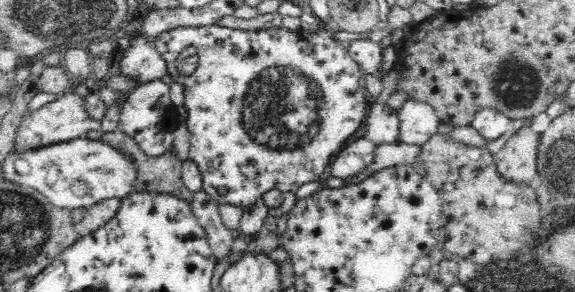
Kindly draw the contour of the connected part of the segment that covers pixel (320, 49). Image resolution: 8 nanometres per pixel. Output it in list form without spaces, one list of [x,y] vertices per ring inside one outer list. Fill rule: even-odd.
[[[215,24],[205,25],[203,27],[175,27],[171,31],[166,31],[153,38],[156,50],[161,54],[167,66],[167,73],[172,82],[179,83],[183,87],[183,107],[187,112],[187,132],[189,132],[189,156],[188,160],[197,164],[203,181],[202,190],[205,191],[211,199],[218,204],[230,204],[243,210],[240,219],[239,231],[243,235],[253,235],[255,233],[265,232],[265,220],[268,217],[279,219],[287,215],[296,203],[296,193],[298,189],[305,184],[317,181],[320,175],[325,172],[331,157],[340,153],[341,147],[345,148],[345,137],[353,135],[361,127],[361,123],[368,114],[370,100],[365,93],[363,82],[363,73],[360,65],[349,55],[348,48],[334,38],[331,31],[326,29],[325,25],[318,25],[316,28],[302,28],[299,30],[289,30],[288,28],[272,27],[271,29],[241,30],[220,27]],[[193,46],[199,57],[198,67],[190,76],[181,76],[175,68],[175,59],[183,49]],[[277,189],[281,192],[283,203],[279,208],[267,207],[263,201],[263,194]]]

